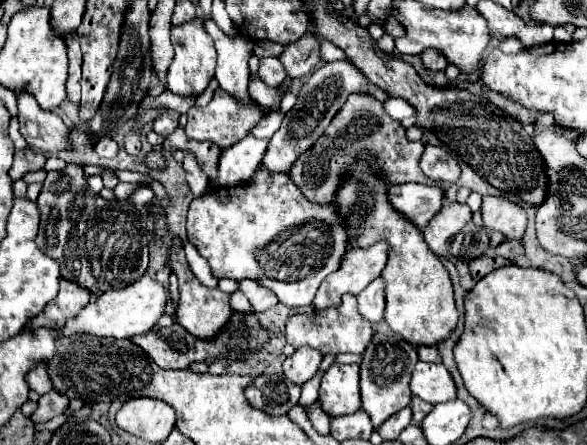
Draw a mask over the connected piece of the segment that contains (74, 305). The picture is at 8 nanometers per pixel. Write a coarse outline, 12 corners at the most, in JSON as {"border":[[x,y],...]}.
{"border":[[61,278],[61,290],[29,322],[63,328],[89,300],[85,286]]}

